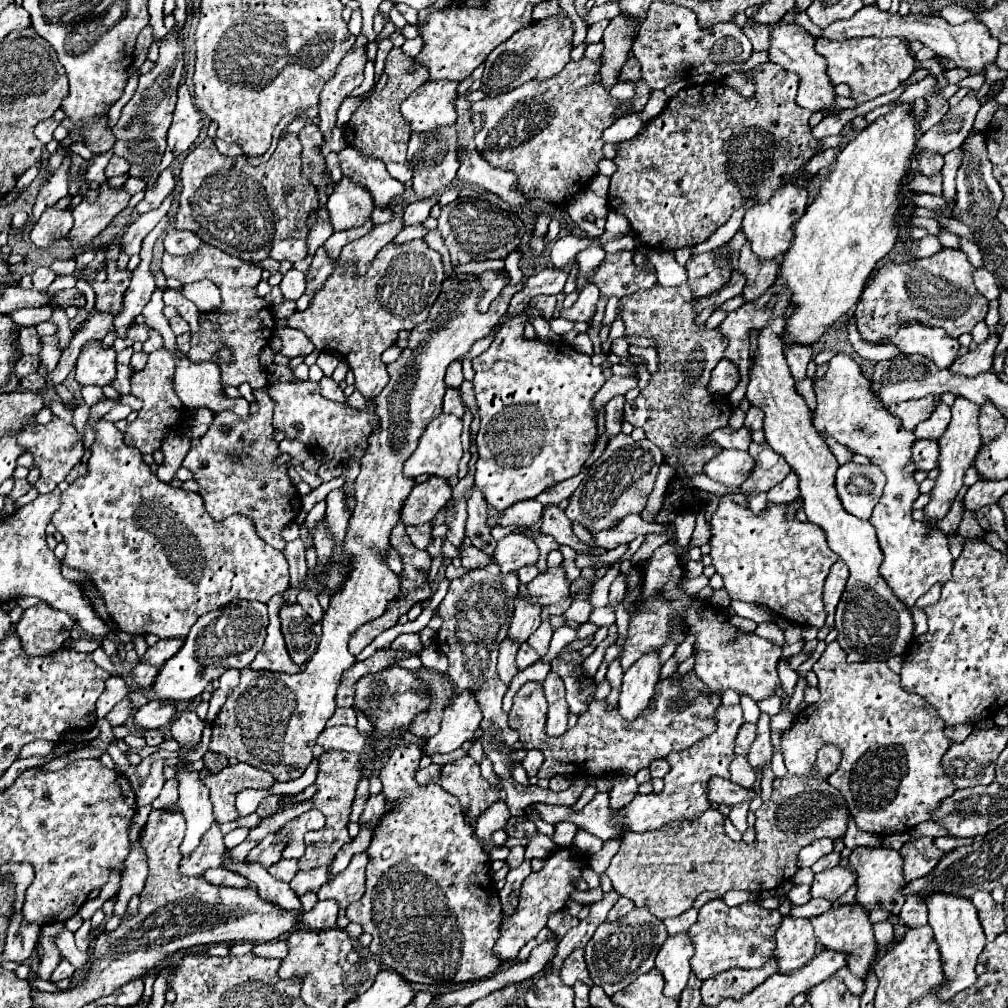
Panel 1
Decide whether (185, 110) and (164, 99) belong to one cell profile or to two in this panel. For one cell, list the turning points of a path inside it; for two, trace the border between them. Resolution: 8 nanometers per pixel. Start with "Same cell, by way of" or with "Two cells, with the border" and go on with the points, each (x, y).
Two cells, with the border (159, 173), (158, 166), (166, 151), (167, 133), (173, 120), (178, 88), (183, 82)

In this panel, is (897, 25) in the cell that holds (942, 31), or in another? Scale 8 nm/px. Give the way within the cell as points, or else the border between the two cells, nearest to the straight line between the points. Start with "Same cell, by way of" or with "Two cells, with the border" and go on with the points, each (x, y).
Same cell, by way of (920, 30)

